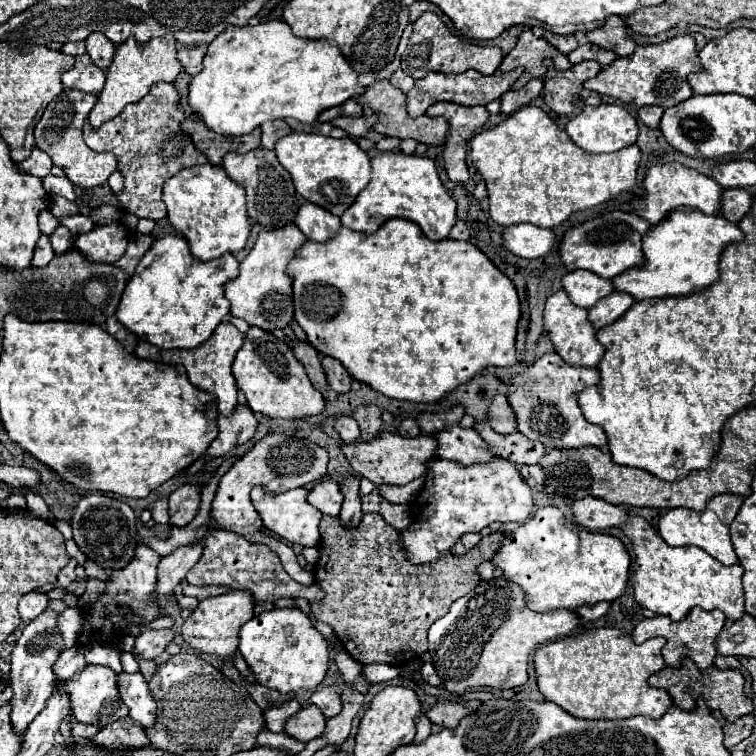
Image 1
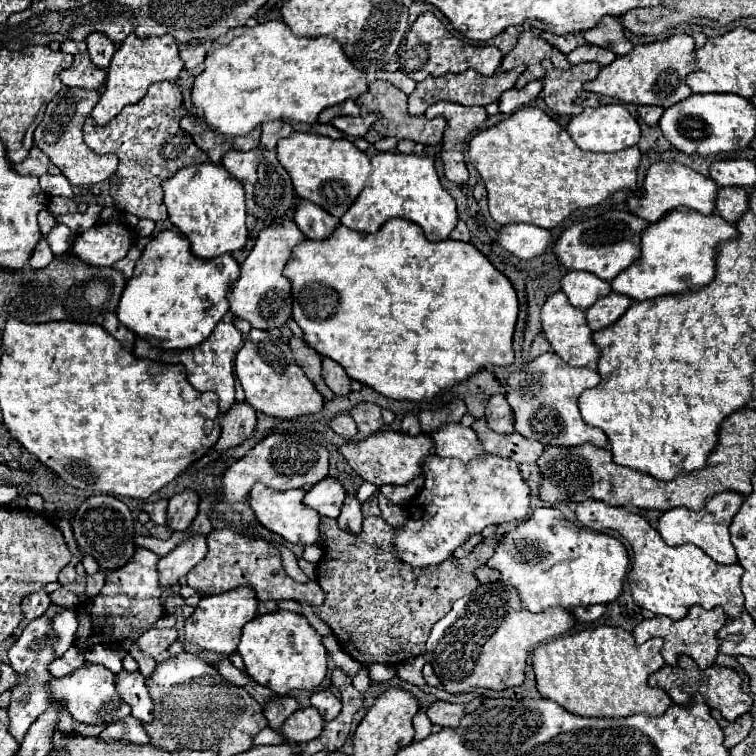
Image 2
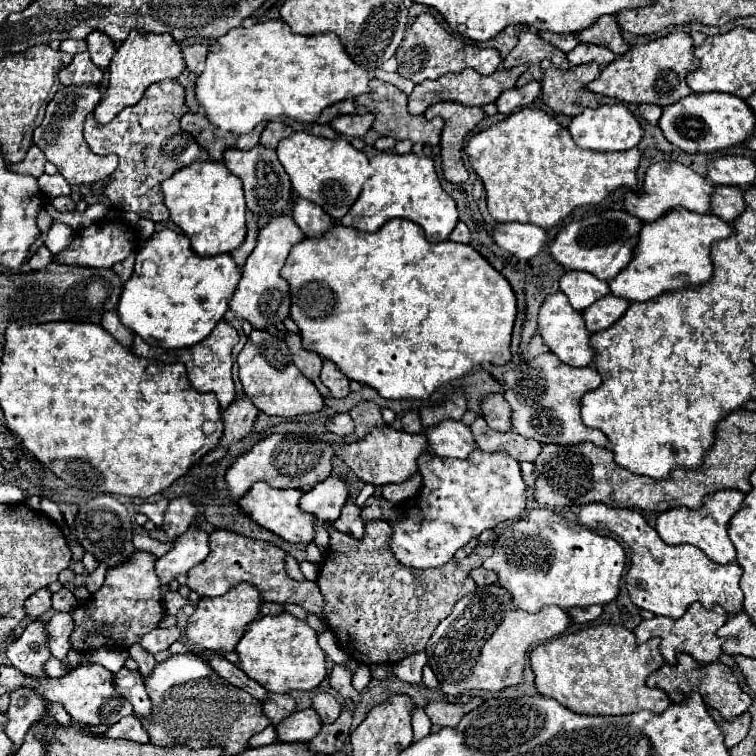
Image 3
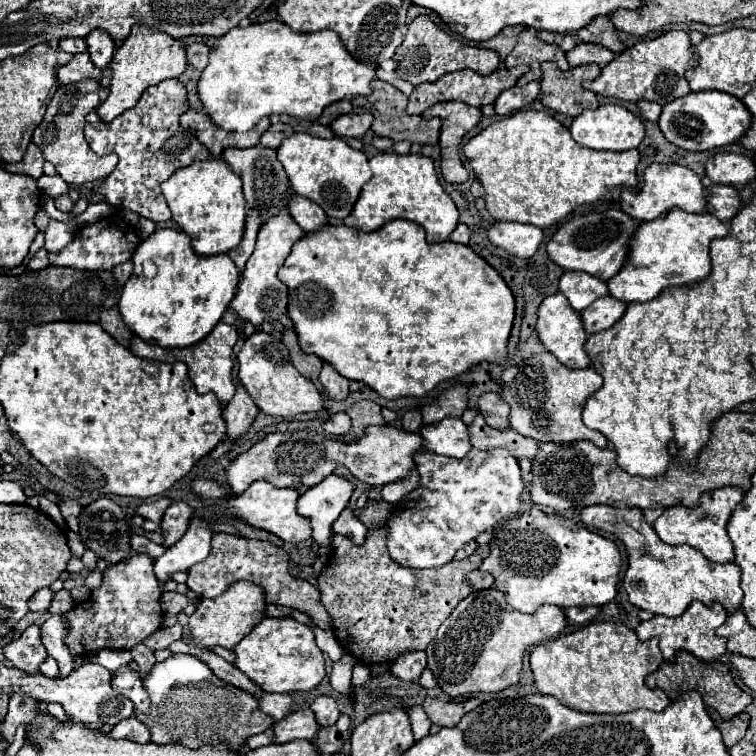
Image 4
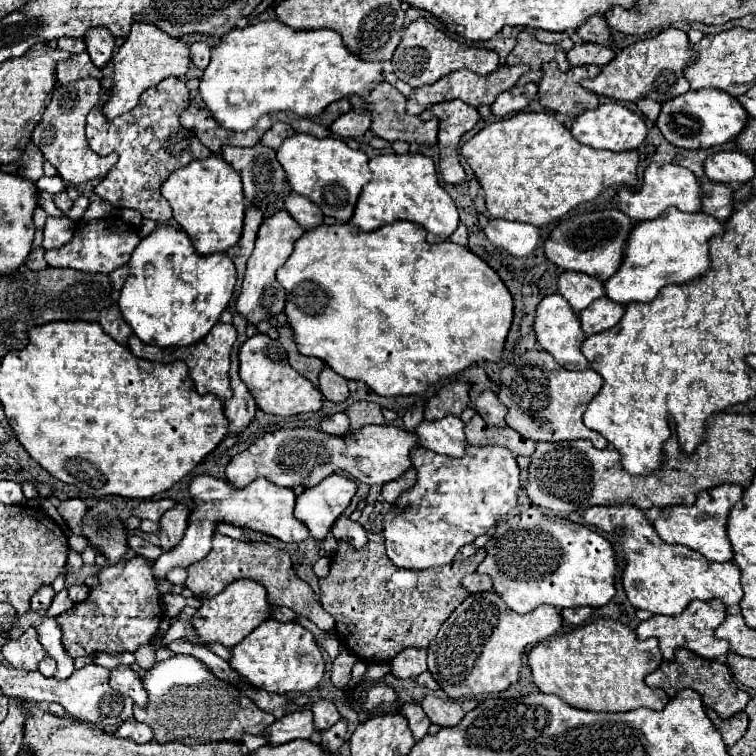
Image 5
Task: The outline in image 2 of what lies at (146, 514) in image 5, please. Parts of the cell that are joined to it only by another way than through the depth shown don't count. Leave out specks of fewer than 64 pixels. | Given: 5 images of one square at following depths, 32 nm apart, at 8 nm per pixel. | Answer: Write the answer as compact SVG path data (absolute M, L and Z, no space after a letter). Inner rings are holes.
M162 498L162 500L158 500L158 502L152 502L152 504L148 502L148 504L144 504L142 510L148 512L148 516L150 516L150 520L152 520L154 524L164 524L164 522L166 522L166 506L168 506L168 500Z

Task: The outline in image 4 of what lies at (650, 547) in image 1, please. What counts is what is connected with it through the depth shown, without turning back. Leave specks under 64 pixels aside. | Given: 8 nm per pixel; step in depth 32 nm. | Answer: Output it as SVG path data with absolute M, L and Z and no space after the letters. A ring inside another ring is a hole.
M598 504L584 508L580 512L580 518L586 526L608 532L624 544L628 554L628 568L624 572L622 586L628 592L628 600L636 608L670 618L680 616L694 600L700 600L704 604L720 602L726 610L740 608L742 588L740 588L740 568L736 568L736 562L716 564L690 546L664 544L658 538L656 530L644 520L644 514L638 508L628 508L628 506L614 508Z

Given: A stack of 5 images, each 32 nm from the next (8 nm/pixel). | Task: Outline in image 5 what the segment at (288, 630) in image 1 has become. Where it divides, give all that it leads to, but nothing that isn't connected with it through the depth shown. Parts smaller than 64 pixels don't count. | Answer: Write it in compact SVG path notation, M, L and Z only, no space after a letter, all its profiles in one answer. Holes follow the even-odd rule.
M274 618L264 620L256 630L252 630L240 644L232 648L230 666L250 686L272 694L312 690L324 676L324 658L316 646L314 634L302 628L298 622L282 624Z

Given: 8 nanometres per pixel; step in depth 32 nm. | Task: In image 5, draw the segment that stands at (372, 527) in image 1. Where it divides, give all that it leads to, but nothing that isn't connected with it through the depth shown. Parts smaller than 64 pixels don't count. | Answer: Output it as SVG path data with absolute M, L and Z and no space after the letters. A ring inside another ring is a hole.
M370 534L368 544L360 550L338 542L330 574L326 580L320 580L320 604L334 616L334 630L342 646L362 662L390 662L408 646L426 648L430 644L444 620L464 602L466 596L460 592L460 580L474 572L480 560L484 560L484 548L468 560L412 572L396 568L388 556L384 556L382 534Z

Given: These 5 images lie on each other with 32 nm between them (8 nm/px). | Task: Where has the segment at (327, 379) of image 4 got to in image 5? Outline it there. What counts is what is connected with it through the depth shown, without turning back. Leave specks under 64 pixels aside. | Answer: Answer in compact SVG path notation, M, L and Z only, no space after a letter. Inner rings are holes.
M328 366L320 374L320 392L330 402L344 402L348 398L348 384L346 378L340 378Z

